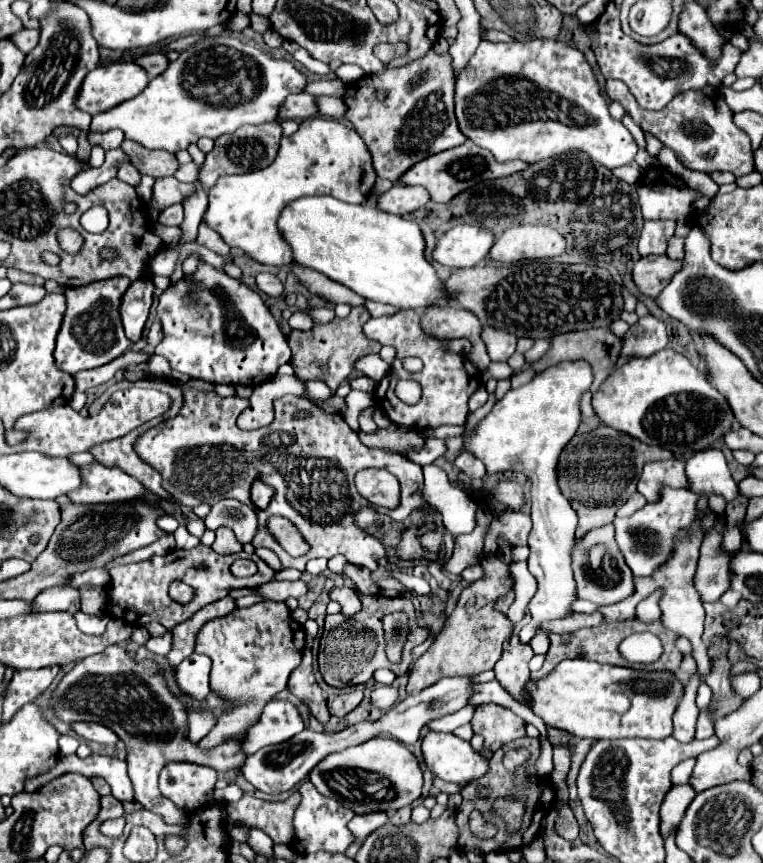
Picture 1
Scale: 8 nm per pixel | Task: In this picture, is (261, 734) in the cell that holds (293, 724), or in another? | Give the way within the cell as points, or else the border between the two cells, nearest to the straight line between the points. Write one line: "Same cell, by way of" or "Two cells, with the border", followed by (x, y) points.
Same cell, by way of (278, 732)

